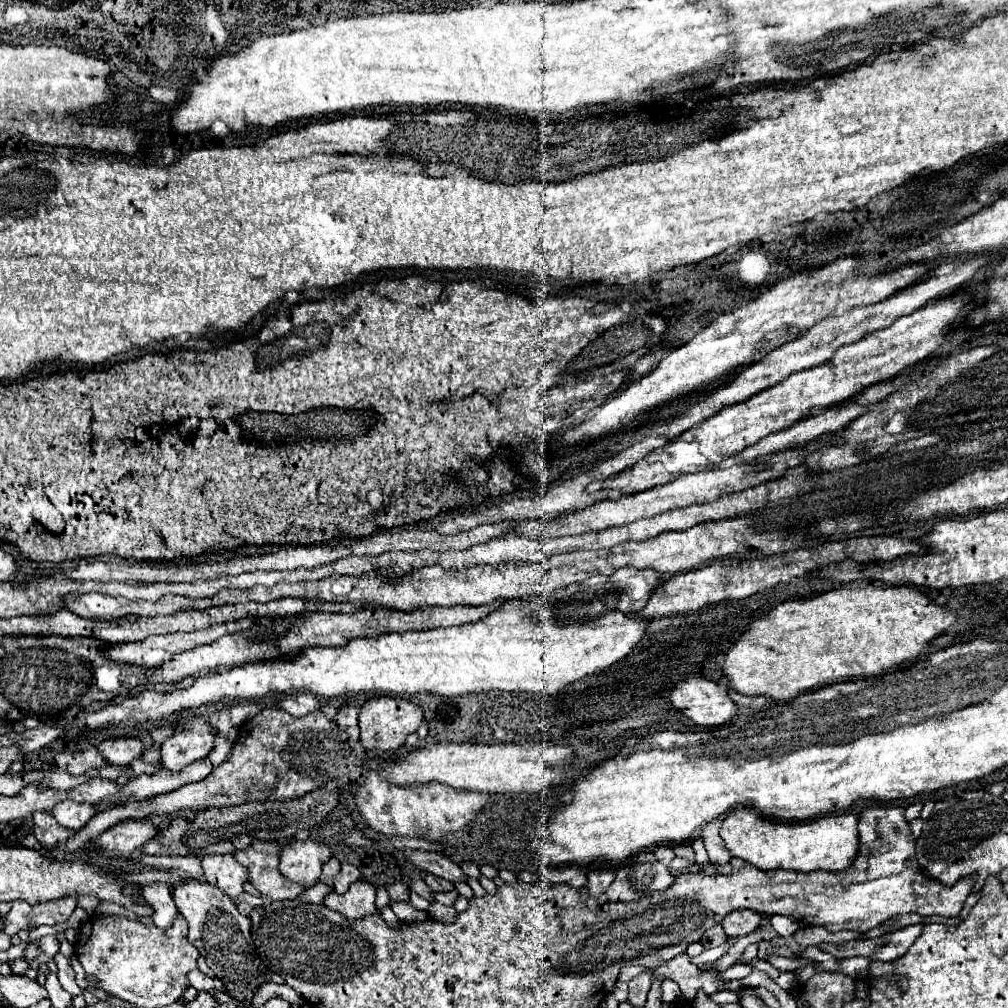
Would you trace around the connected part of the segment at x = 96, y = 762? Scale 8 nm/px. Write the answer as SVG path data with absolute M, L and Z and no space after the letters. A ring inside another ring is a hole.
M90 747L86 751L76 751L76 753L72 753L72 751L58 753L54 757L54 761L56 761L58 769L68 771L70 775L84 775L84 773L88 773L92 769L98 769L98 767L102 769L104 765L108 765L108 761L104 761L102 757L104 755L98 753L96 747Z

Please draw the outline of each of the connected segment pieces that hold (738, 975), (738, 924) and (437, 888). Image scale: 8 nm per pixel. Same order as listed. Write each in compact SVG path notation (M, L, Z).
M736 963L736 965L732 965L728 971L720 973L720 977L722 977L722 979L726 979L726 981L732 981L732 979L734 979L734 981L740 981L740 979L748 977L752 971L754 971L754 967L752 967L752 965Z
M742 909L742 911L734 911L734 913L726 915L722 919L722 927L724 927L728 937L744 937L744 935L756 931L760 921L762 921L760 913Z
M426 875L424 877L424 881L430 885L430 889L434 891L434 893L440 893L440 891L452 891L454 889L454 885L452 883L448 883L446 879L440 879L440 877L434 877L434 875Z

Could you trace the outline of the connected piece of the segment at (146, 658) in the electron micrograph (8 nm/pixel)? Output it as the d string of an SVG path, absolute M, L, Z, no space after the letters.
M240 619L236 623L212 625L204 631L194 631L194 633L154 635L154 637L146 637L144 641L136 641L136 643L114 645L108 649L108 657L112 657L114 661L138 665L138 667L160 667L164 661L168 661L176 653L192 649L194 645L210 643L228 633L246 631L246 627L250 625L252 625L252 619Z

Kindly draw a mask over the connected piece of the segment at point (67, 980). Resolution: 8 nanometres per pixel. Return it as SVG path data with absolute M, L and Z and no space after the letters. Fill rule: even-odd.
M56 953L56 955L54 955L54 961L56 961L56 965L58 965L58 979L60 979L62 987L64 987L68 993L72 993L72 995L80 995L82 989L80 989L80 987L76 985L76 981L74 981L74 971L72 971L72 967L70 967L70 961L68 961L62 953Z

